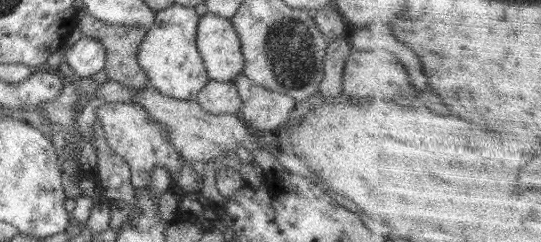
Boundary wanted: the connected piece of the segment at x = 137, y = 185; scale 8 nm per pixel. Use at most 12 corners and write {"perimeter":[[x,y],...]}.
{"perimeter":[[133,102],[94,112],[107,144],[145,190],[155,167],[177,176],[184,158],[167,128]]}

